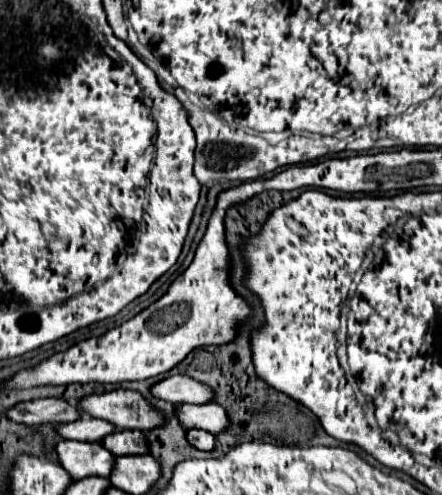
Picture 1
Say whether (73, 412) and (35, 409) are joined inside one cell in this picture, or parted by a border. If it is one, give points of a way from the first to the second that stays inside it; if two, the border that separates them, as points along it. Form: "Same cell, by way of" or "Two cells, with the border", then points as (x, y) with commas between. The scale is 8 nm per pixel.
Same cell, by way of (70, 414)

